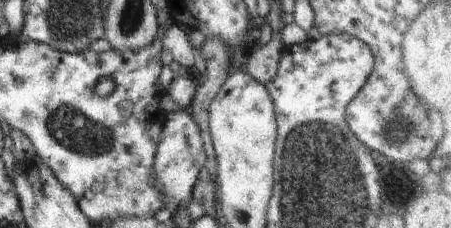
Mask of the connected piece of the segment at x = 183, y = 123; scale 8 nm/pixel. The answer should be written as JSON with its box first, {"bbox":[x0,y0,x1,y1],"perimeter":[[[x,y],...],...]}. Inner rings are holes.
{"bbox":[154,109,206,211],"perimeter":[[[188,109],[166,112],[157,144],[154,168],[158,177],[158,188],[163,192],[170,210],[174,211],[179,206],[187,207],[192,200],[192,189],[199,172],[206,165],[206,157],[200,127]]]}

